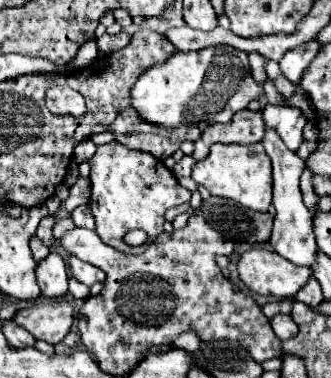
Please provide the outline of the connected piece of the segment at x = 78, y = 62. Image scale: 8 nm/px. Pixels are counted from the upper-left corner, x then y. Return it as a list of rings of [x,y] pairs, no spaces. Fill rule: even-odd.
[[[88,40],[88,42],[80,48],[78,58],[74,58],[74,60],[70,62],[70,66],[74,66],[74,68],[86,68],[86,66],[90,66],[96,58],[98,58],[96,42],[94,42],[94,40]]]

